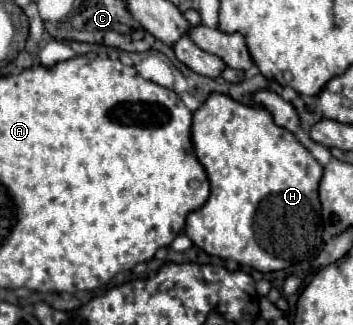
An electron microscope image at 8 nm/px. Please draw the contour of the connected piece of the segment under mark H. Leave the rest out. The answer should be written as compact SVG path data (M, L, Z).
M211 93L203 107L193 113L191 137L195 155L199 163L205 165L211 183L207 203L199 211L189 213L185 225L185 235L199 249L221 259L235 259L237 263L249 265L261 273L287 269L321 251L323 231L319 229L321 203L317 189L323 167L289 131L273 123L273 117L265 107L249 107L229 95Z

